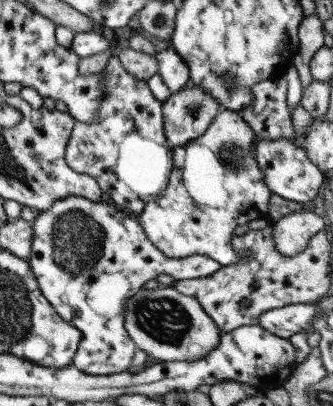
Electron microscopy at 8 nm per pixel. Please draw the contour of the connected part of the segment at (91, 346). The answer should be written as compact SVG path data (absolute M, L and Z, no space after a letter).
M68 196L56 200L48 210L38 212L32 224L32 244L26 259L44 298L52 305L56 315L70 324L79 333L79 343L73 356L72 365L87 375L102 376L116 374L130 369L130 360L135 344L124 329L124 301L142 288L142 285L161 274L170 275L174 280L203 277L216 272L221 265L201 255L170 259L152 246L148 237L138 225L136 218L128 217L104 204L92 202L80 196Z

